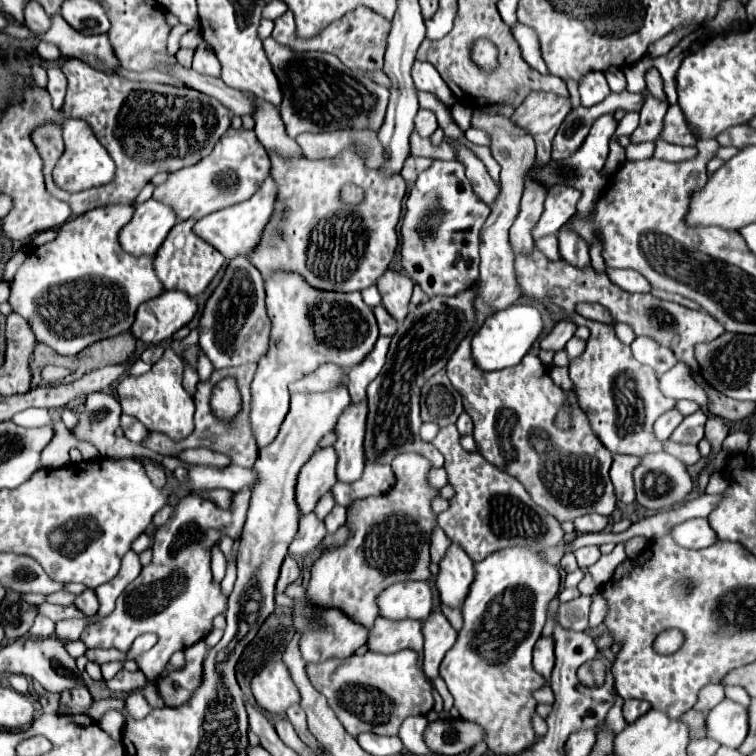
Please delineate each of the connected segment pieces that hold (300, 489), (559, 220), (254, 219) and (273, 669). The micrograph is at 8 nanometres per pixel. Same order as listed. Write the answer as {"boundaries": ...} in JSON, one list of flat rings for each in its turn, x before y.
{"boundaries":[[[324,448,314,452,310,460,302,466,296,484,296,500,300,514,314,510,316,502,336,484,336,452,334,448]],[[554,184,554,188,548,188,546,200,544,200,544,212,536,226,532,228,532,238,540,240,542,236,556,234,570,216,576,214,576,204,580,200,580,192,574,188,568,188,564,184]],[[268,178,264,182,264,186,246,202,240,202,240,204,234,204,230,208,224,208,224,210,218,210,214,214,208,214,204,216,202,220,198,220,194,224,194,234,202,240,206,240,208,244,212,244,218,252,222,252,228,260,242,254,242,256,248,256,256,244,260,242,260,236,262,236,262,228,266,226,266,222,270,220,272,216,272,210,274,210,274,200,276,200,276,188,274,188,274,182,272,178]],[[284,662,266,664,252,678,250,688,256,704,270,714,284,714,292,704,300,702,300,694]]]}

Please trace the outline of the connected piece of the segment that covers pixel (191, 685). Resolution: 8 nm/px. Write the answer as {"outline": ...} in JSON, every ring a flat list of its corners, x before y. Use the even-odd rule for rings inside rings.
{"outline":[[200,640,198,644,186,648,186,668,174,670,170,674,164,674,158,682,160,694,166,702,166,706,180,706,186,700,190,700,192,692,198,688,202,680,202,660,206,656,206,642]]}

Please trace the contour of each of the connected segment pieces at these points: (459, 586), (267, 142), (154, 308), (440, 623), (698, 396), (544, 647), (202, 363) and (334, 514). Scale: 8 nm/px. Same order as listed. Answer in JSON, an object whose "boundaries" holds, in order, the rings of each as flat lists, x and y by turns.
{"boundaries":[[[450,544,446,556,440,560,440,570,436,576,436,588,440,600,448,606,460,608,468,594,468,586,474,580,474,562,458,544]],[[254,98,258,104,258,110,254,114,256,120,256,138,262,142,262,146,266,150,276,150,282,156,294,156,300,154,300,146,296,144,296,140,292,140,290,136,286,136,286,128,282,124,282,118,278,116,278,110,264,102]],[[168,290,138,308,138,316,130,332,144,344,160,344,168,340,176,330,186,326,194,314,196,302,188,294]],[[432,612,428,620,424,620,424,672,428,678,439,676,439,666,444,654,456,642,456,630,446,620,442,612]],[[676,362,670,372,660,376,660,390,664,392,664,396,670,396,674,400,686,398,700,404,702,408,706,408,706,404,710,402,706,400,706,392,702,390,702,386,696,384,696,380,692,378,690,368,686,368,686,364,682,362]],[[542,636,534,646,534,670,550,678,552,668,554,668,554,640,550,640,550,636]],[[198,352,198,366,196,366,196,372,200,376,200,380,208,380,210,374,212,374,214,366,210,364,210,360,204,356,204,352]],[[338,504,332,508,332,512,324,520,324,524,326,524,326,528,328,528,330,534,336,532,344,522,346,522,346,508,344,506,338,506]]]}

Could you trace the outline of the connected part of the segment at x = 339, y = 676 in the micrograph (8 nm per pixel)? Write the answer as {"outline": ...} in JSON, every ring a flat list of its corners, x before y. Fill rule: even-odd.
{"outline":[[400,650,394,654,366,652,364,656,354,654,348,660,308,664,308,676,314,688,326,696,346,732,354,738,362,732,396,736,406,716,428,714,434,706,430,682,420,670,418,652,414,650],[338,692,342,692,342,700,338,700]]}

